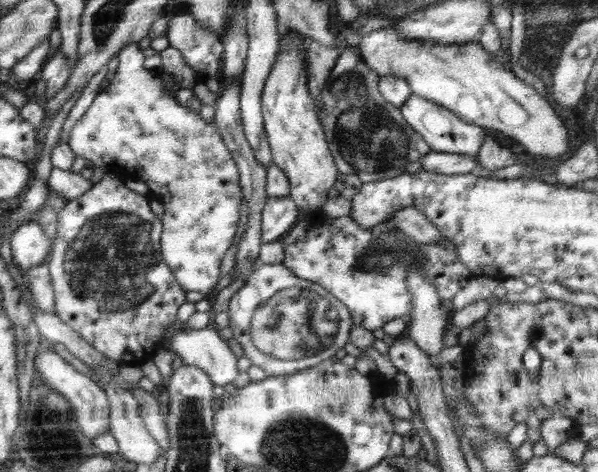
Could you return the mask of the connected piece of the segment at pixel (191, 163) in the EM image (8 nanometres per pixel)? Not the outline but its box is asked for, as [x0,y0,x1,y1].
[68,42,243,292]

